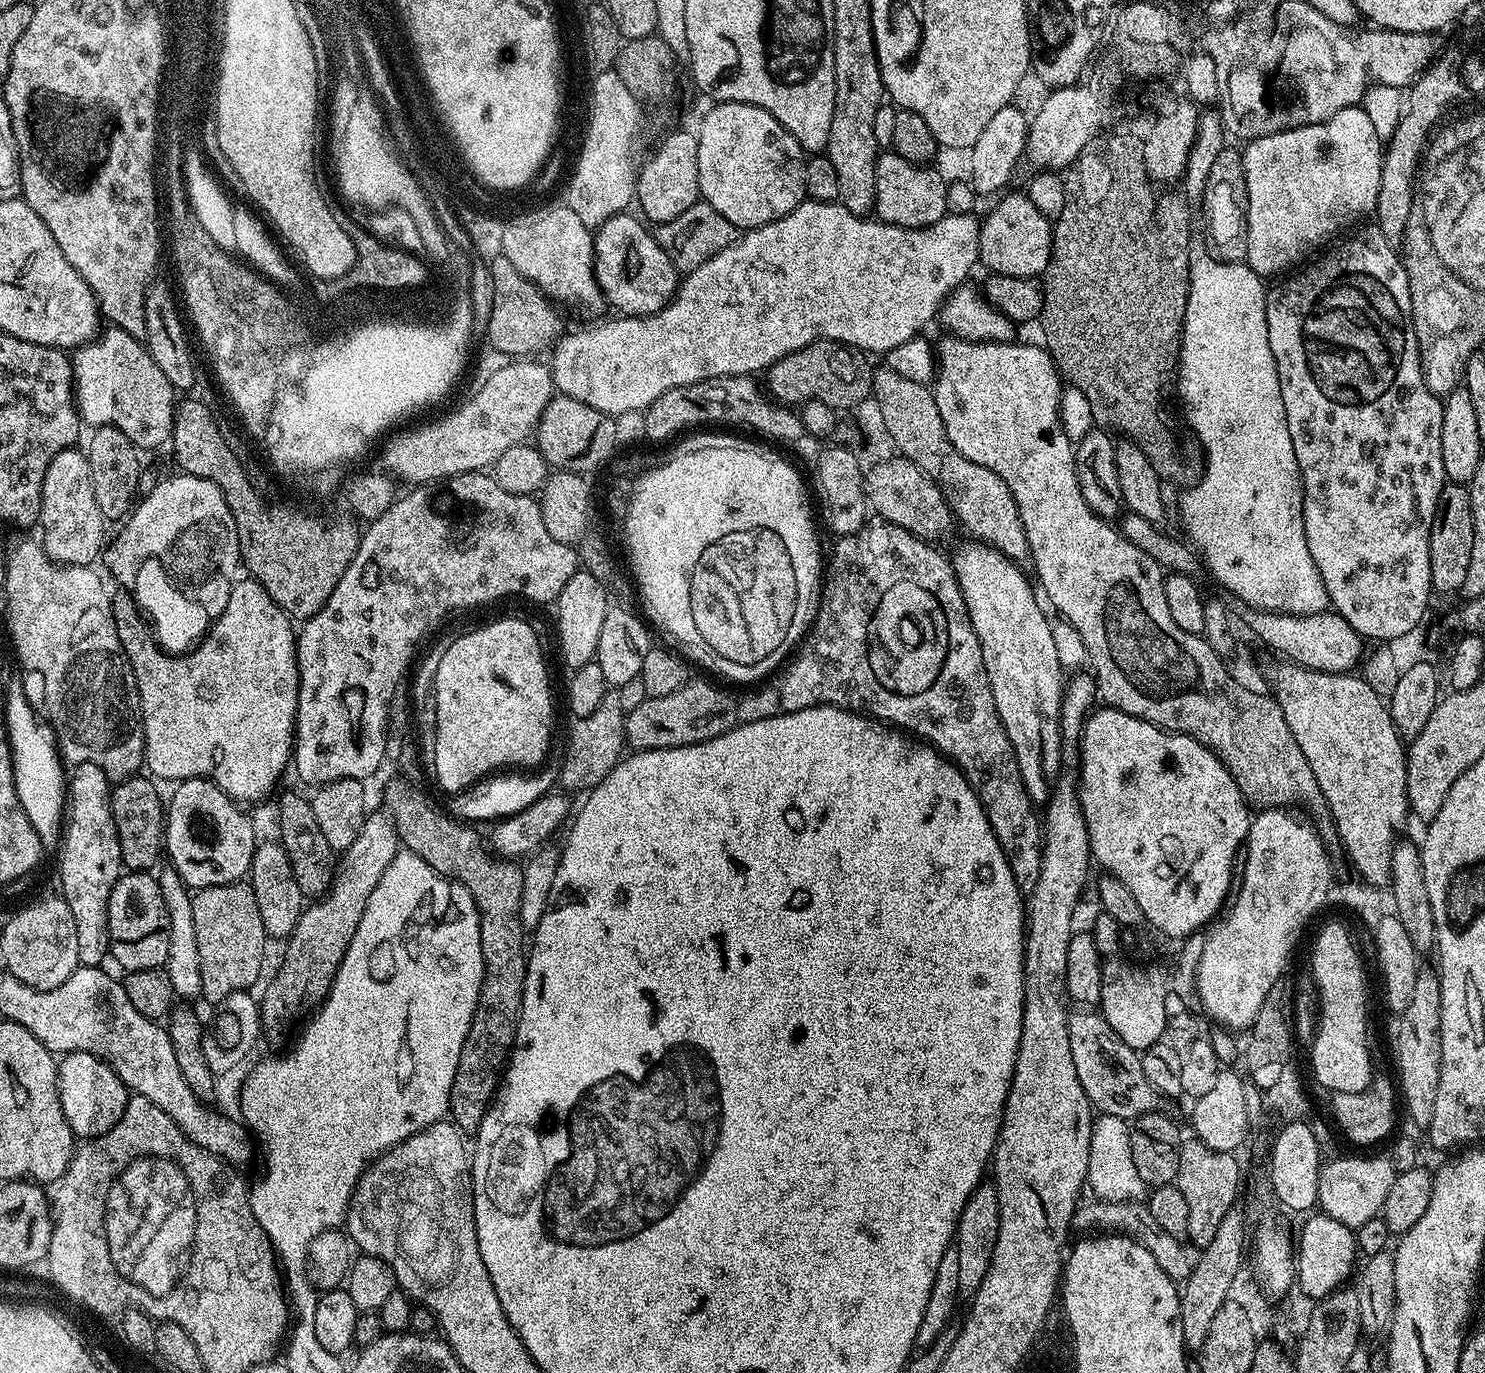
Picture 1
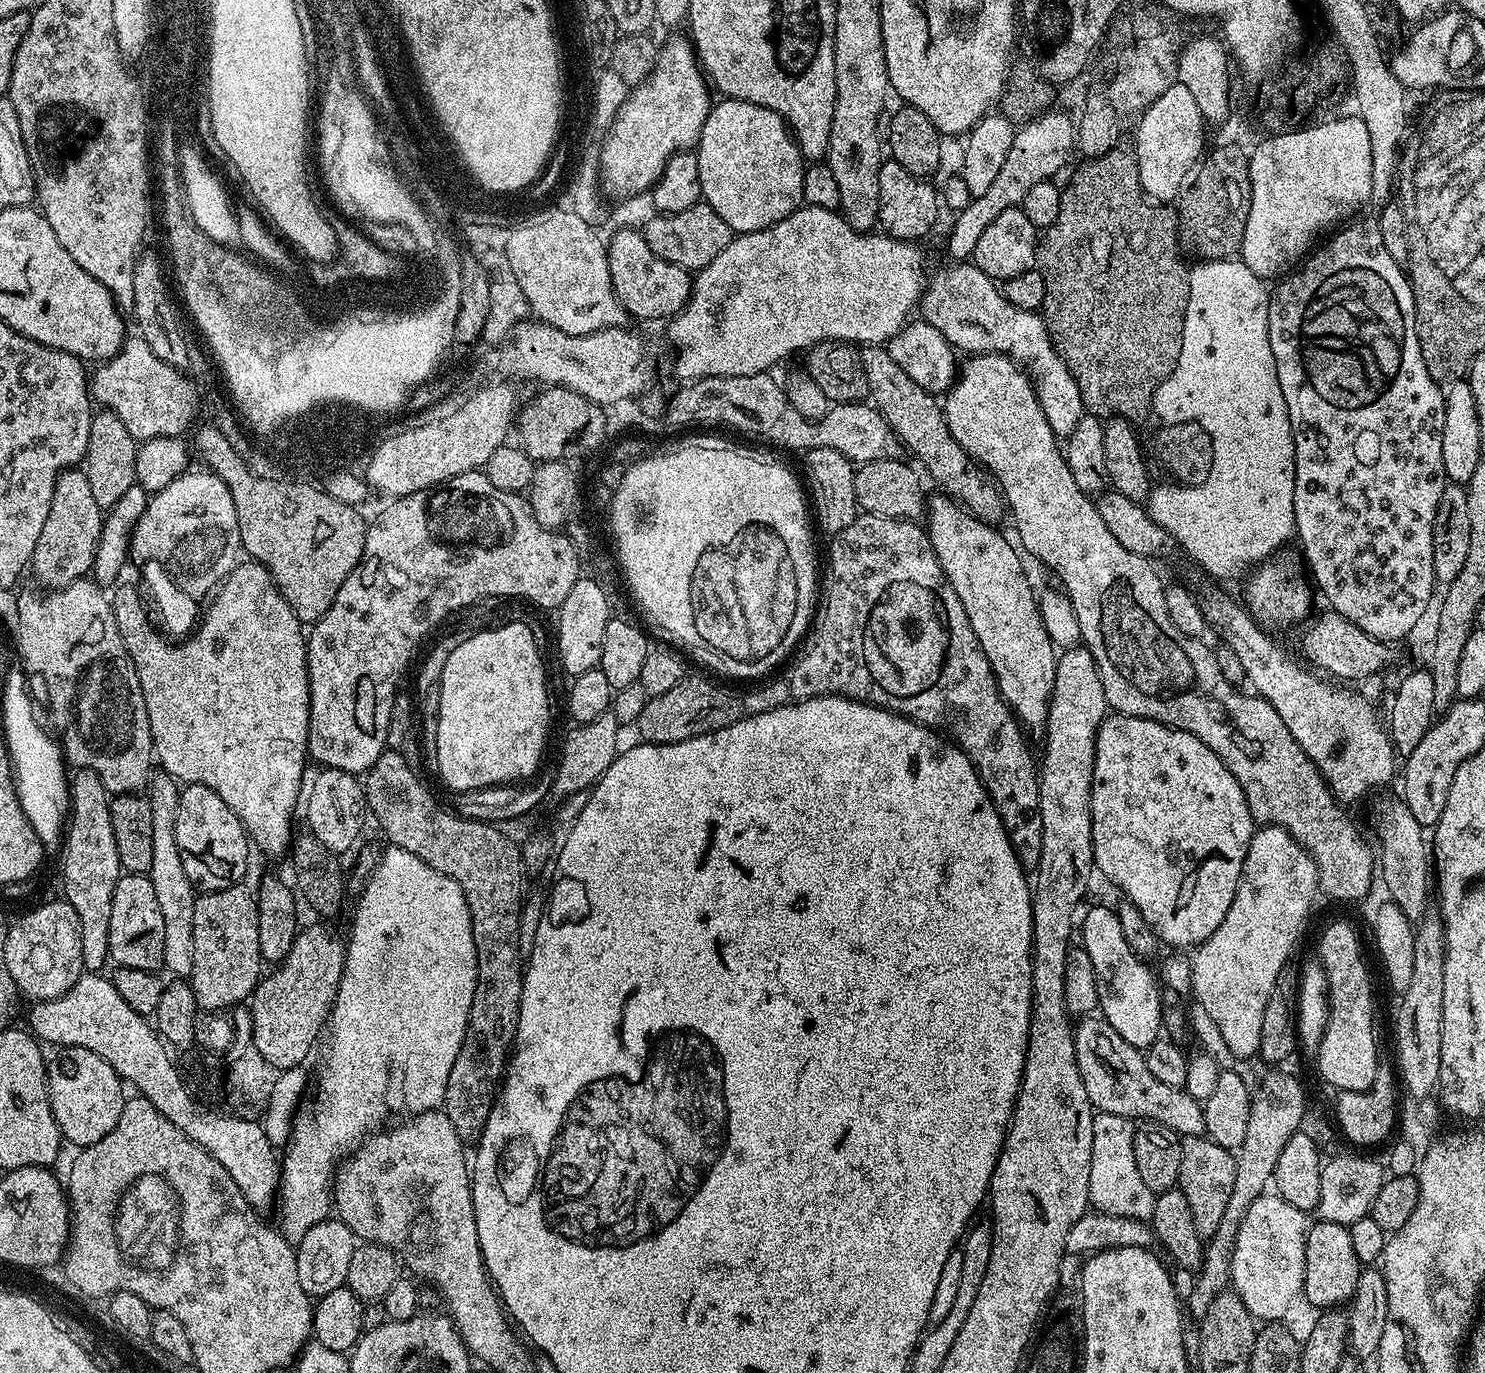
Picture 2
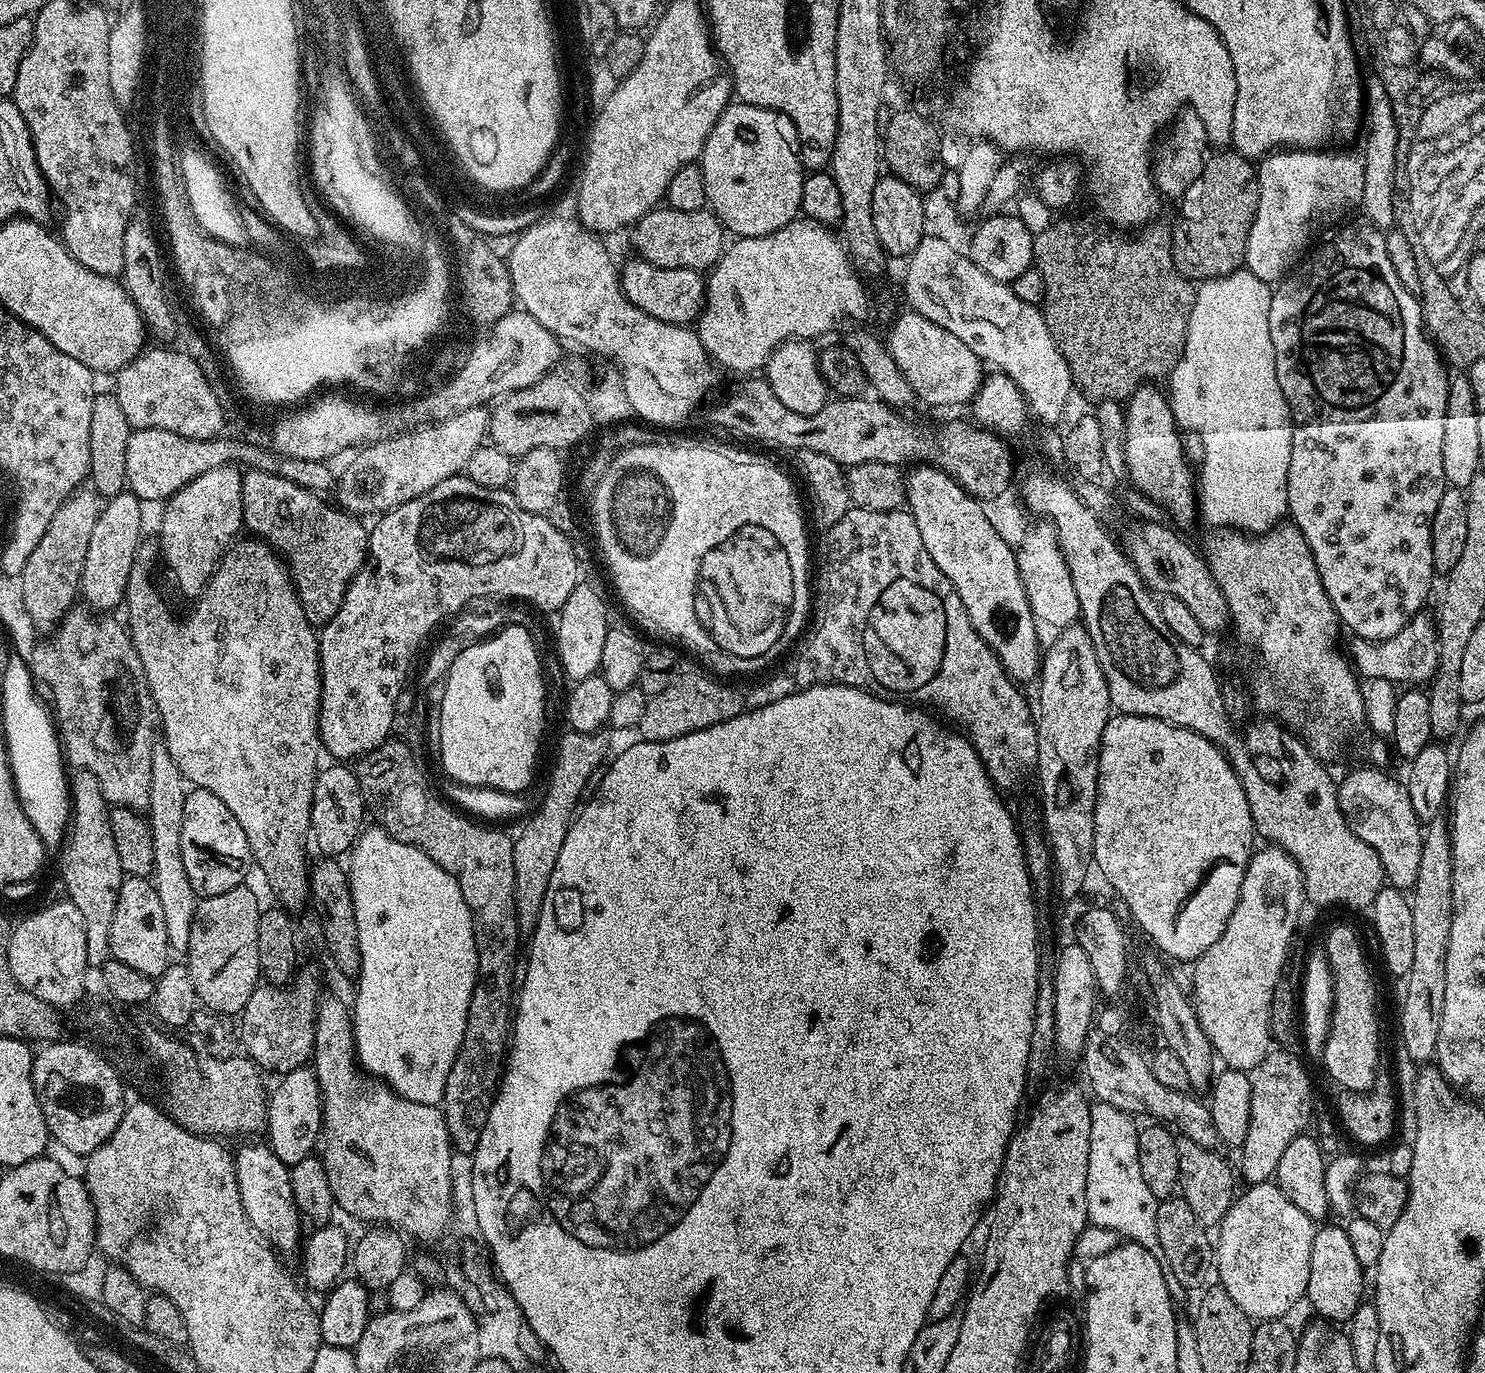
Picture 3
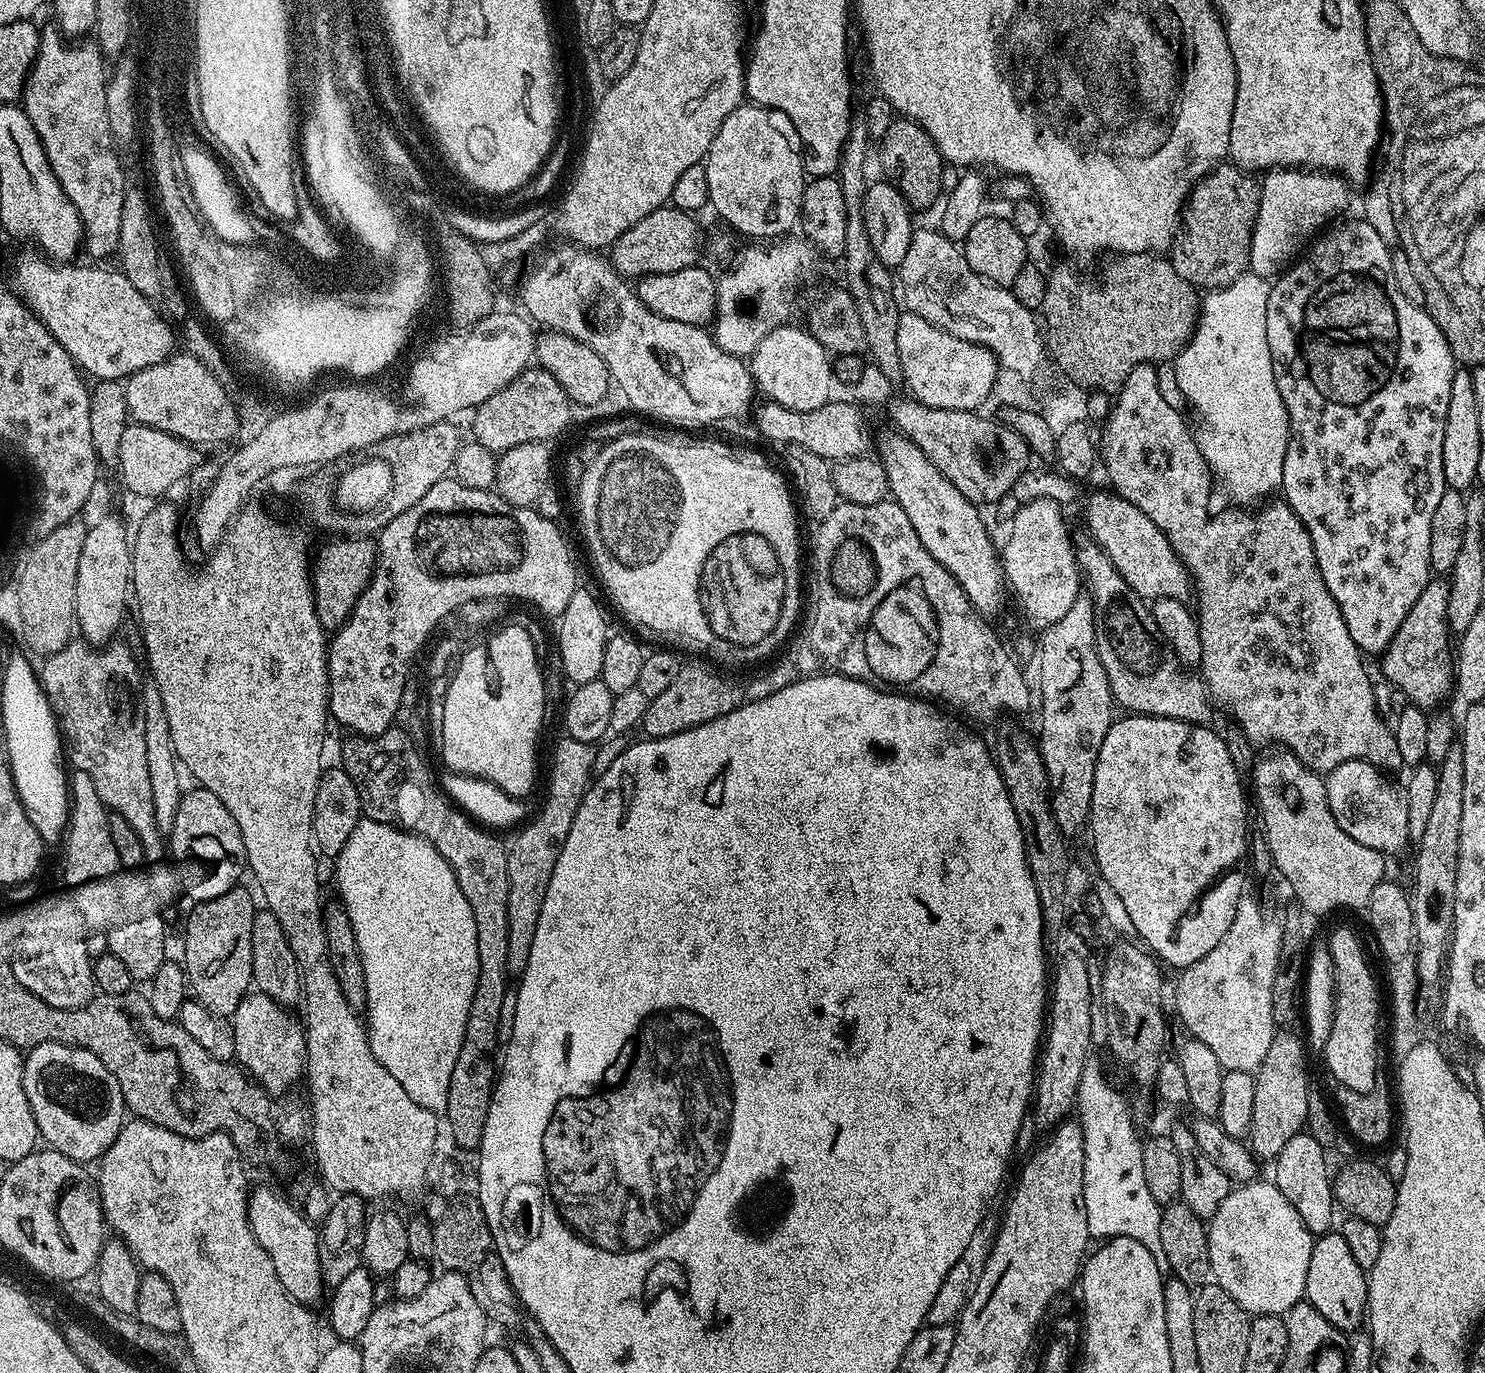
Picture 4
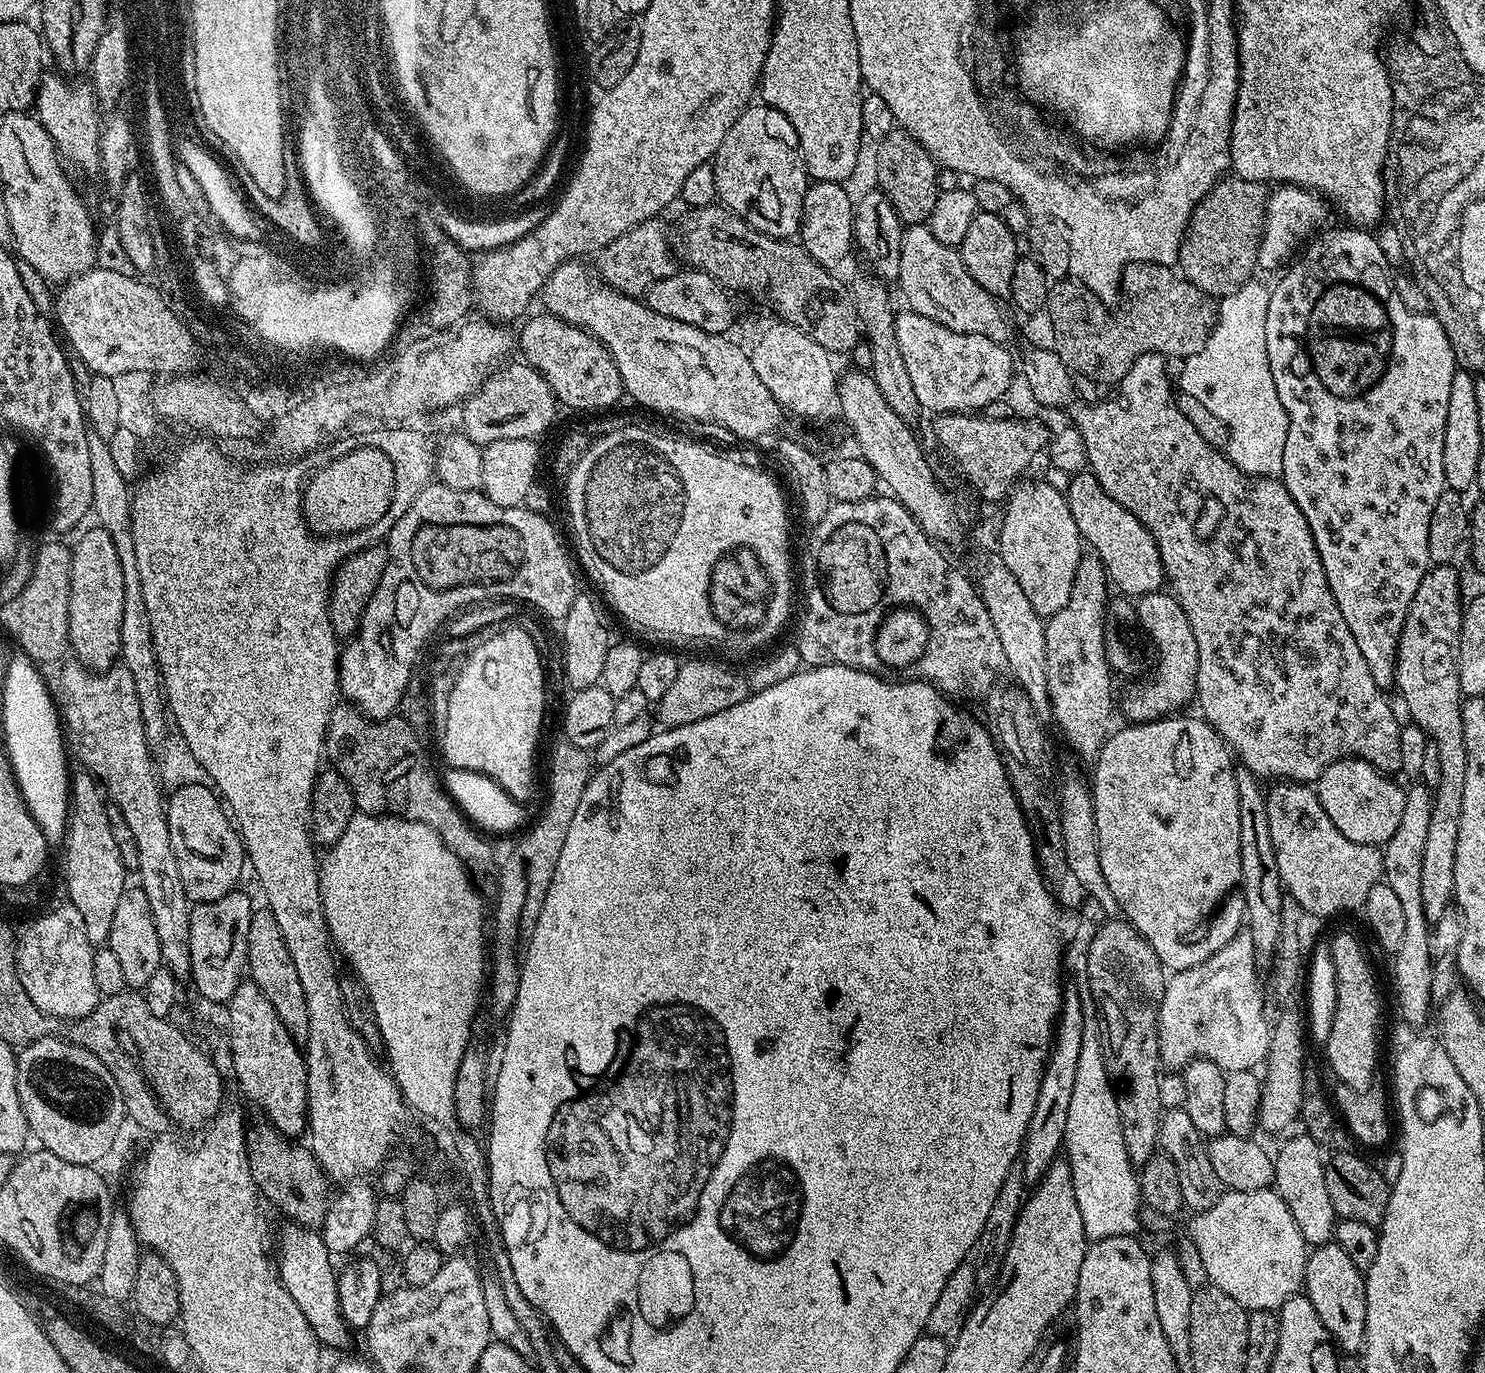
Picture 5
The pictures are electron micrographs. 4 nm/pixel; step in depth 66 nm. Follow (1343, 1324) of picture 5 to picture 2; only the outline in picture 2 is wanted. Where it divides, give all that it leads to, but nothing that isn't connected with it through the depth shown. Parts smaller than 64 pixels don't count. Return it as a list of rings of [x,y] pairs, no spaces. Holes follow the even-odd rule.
[[[1317,1219],[1309,1227],[1305,1240],[1305,1278],[1303,1299],[1308,1299],[1316,1310],[1336,1310],[1347,1305],[1355,1294],[1362,1265],[1354,1254],[1347,1227]]]

